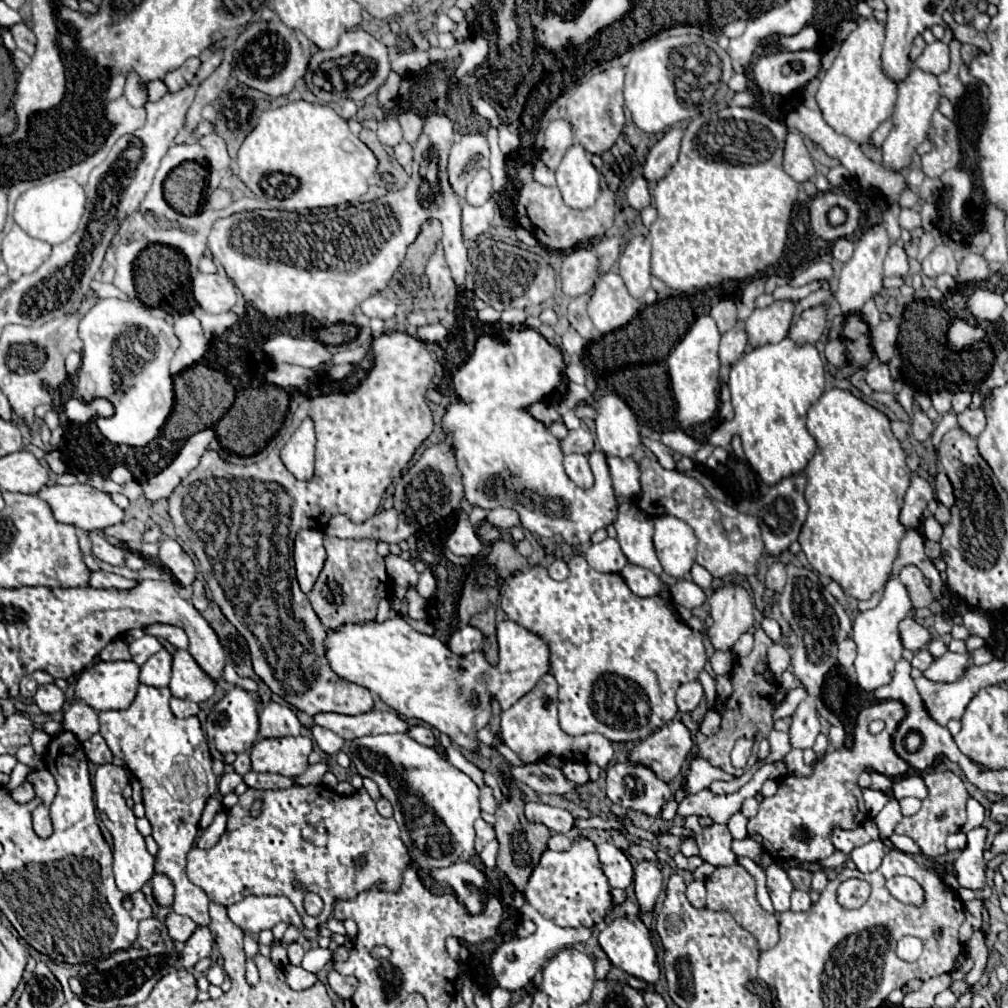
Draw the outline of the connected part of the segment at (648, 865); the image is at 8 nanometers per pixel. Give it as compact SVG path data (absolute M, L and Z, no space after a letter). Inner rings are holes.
M642 861L634 869L634 893L642 913L650 913L662 891L662 873L652 861Z

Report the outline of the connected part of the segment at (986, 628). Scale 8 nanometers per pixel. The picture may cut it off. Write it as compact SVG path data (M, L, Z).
M968 611L962 619L964 619L964 627L970 631L970 635L978 635L982 639L990 637L990 631L992 631L990 623L982 615L978 615L974 611Z

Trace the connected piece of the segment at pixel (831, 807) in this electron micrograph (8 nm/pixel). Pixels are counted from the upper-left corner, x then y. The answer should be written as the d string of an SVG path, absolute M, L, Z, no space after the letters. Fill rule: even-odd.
M880 701L878 705L866 707L858 713L854 727L854 745L842 753L842 749L824 755L812 777L786 775L780 779L778 793L766 797L760 803L758 815L748 821L748 833L760 833L764 837L764 849L774 859L794 857L798 861L820 861L834 853L830 841L832 829L856 829L868 817L864 799L858 787L858 775L862 771L878 771L888 777L898 777L908 771L908 763L900 759L892 745L892 735L906 717L906 707L900 701ZM882 719L886 723L884 731L872 735L868 731L870 721Z

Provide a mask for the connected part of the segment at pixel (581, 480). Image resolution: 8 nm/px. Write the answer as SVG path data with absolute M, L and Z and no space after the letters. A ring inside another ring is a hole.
M566 455L564 457L564 471L582 489L590 489L594 485L594 477L592 477L586 455Z

